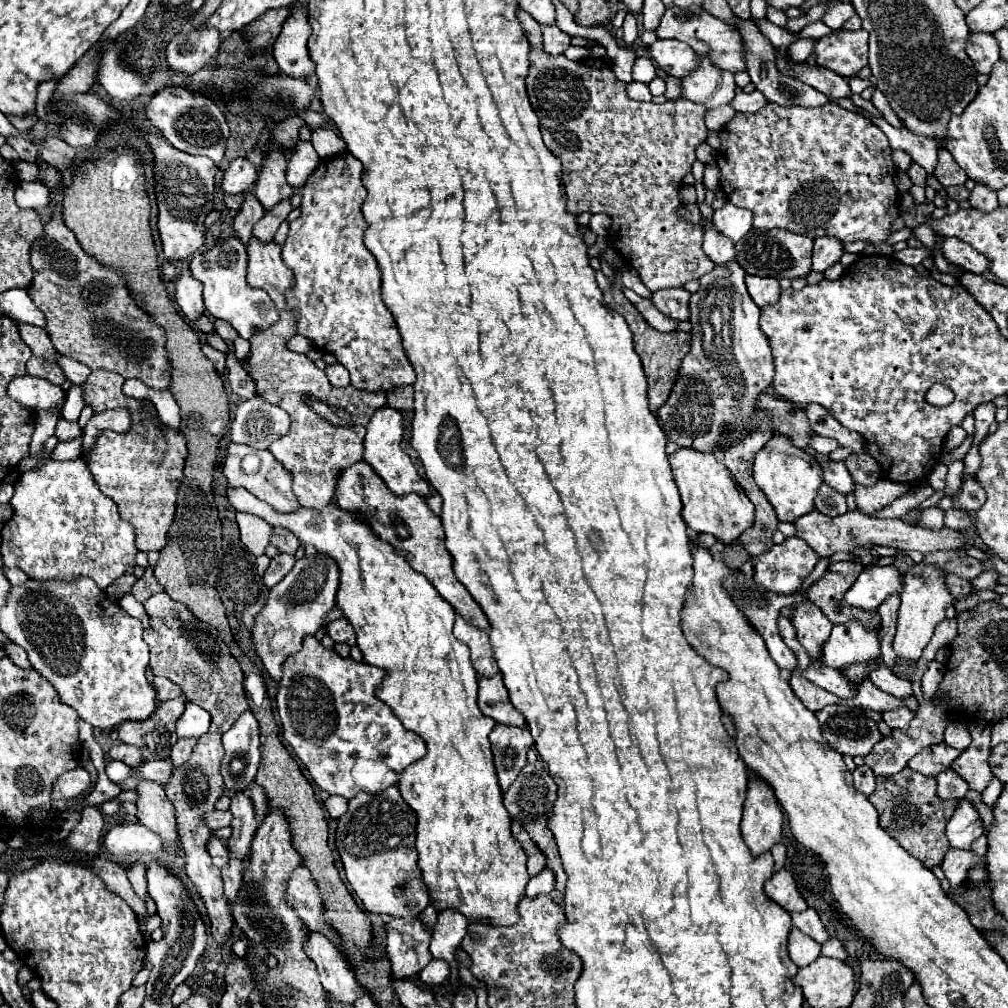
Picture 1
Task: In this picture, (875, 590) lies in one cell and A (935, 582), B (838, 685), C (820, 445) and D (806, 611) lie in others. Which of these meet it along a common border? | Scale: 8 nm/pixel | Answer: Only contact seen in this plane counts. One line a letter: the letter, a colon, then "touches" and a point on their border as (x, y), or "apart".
A: touches (903, 584)
B: apart
C: apart
D: apart

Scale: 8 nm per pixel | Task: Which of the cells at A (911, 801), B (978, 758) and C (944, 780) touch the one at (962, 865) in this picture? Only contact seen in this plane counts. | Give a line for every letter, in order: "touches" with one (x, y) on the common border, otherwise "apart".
A: touches (944, 856)
B: apart
C: apart

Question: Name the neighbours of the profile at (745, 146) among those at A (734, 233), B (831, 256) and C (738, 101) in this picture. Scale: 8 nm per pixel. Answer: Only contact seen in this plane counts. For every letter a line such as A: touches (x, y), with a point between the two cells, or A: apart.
A: touches (742, 208)
B: touches (830, 237)
C: touches (753, 112)

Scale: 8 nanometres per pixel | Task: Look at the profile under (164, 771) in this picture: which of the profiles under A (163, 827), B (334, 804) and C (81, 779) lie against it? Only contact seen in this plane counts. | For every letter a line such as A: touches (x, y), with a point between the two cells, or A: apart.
A: touches (151, 780)
B: apart
C: apart

